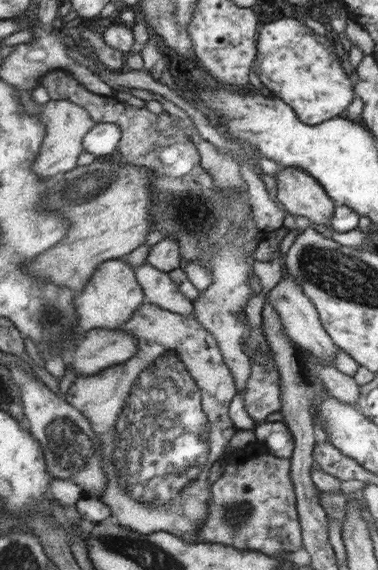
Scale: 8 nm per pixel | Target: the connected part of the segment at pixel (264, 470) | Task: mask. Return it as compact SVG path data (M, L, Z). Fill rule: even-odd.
M248 448L228 454L223 473L209 489L207 514L195 531L199 540L265 554L299 550L303 538L299 538L298 506L295 486L289 480L289 460L290 457L275 458L257 450L251 454Z

